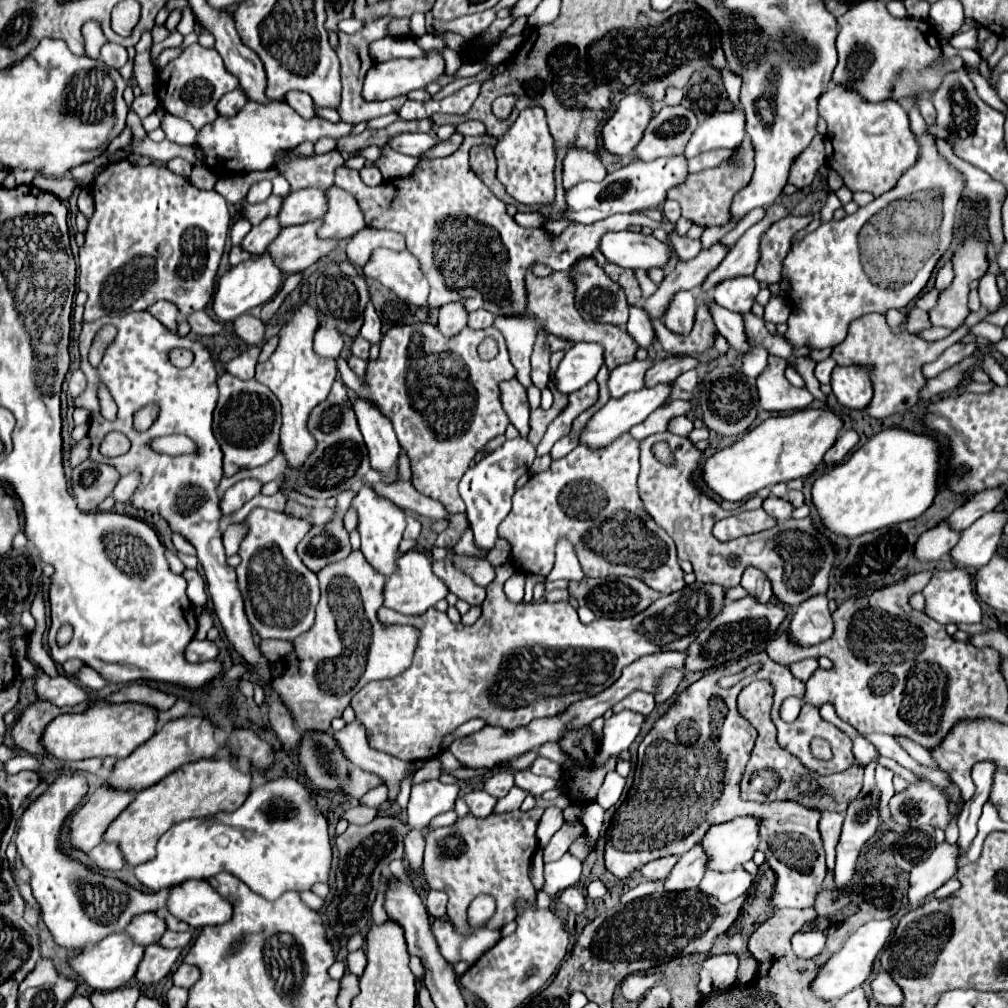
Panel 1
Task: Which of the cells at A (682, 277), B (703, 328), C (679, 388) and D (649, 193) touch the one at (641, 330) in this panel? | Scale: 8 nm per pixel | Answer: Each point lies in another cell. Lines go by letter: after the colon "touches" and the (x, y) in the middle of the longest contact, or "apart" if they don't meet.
A: touches (646, 312)
B: touches (653, 331)
C: apart
D: apart

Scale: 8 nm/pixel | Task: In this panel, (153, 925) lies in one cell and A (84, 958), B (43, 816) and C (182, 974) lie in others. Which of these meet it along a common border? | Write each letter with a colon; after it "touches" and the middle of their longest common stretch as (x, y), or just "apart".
A: touches (133, 939)
B: touches (138, 915)
C: apart

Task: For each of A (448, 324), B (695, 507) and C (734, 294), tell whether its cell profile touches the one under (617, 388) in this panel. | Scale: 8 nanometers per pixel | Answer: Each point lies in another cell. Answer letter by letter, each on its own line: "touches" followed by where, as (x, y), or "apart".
A: apart
B: apart
C: apart

